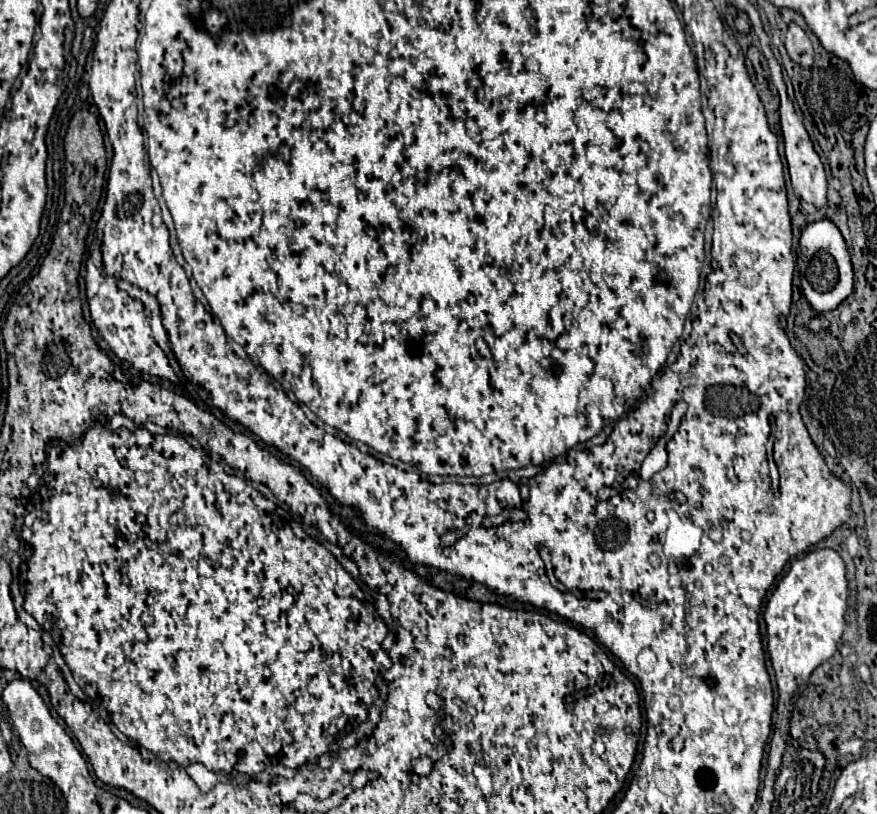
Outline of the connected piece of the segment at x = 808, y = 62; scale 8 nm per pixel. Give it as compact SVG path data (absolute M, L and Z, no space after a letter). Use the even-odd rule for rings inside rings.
M790 24L784 44L786 44L786 52L792 58L792 62L796 62L802 68L812 68L814 50L812 50L812 44L810 44L806 32L800 26Z

